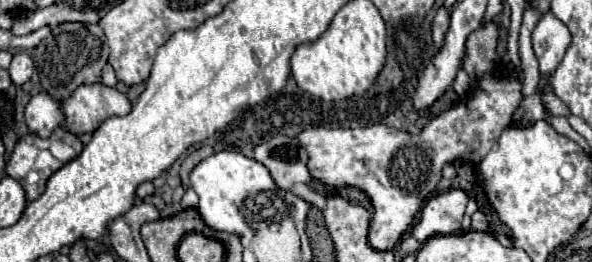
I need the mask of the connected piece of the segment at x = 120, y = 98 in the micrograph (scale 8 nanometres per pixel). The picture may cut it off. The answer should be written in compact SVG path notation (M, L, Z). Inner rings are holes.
M91 84L77 88L63 104L65 126L69 132L81 136L97 130L101 122L111 116L131 112L131 102L125 94L105 84Z

